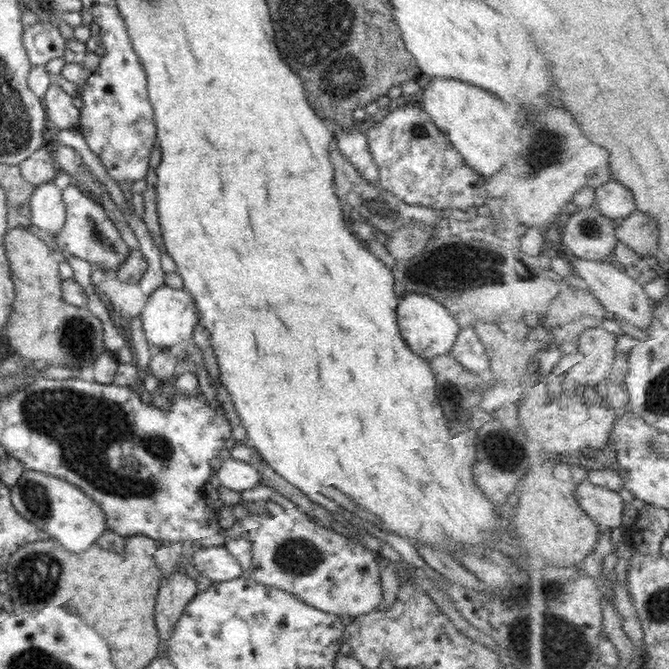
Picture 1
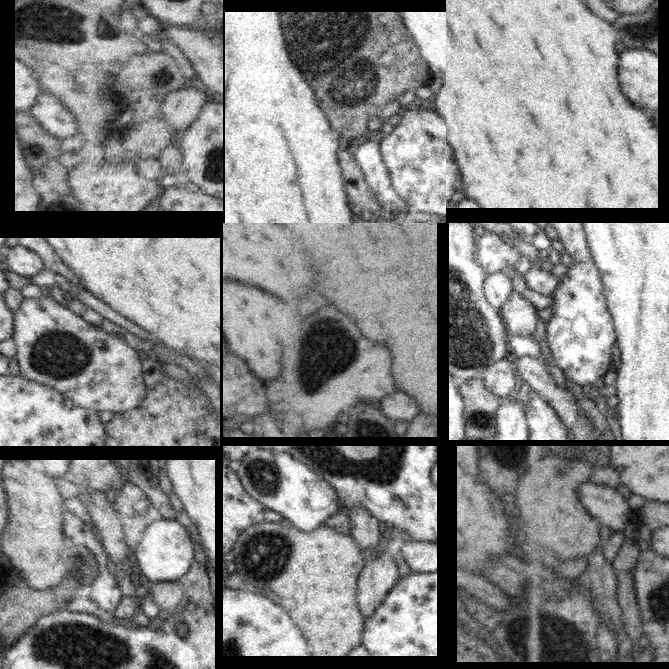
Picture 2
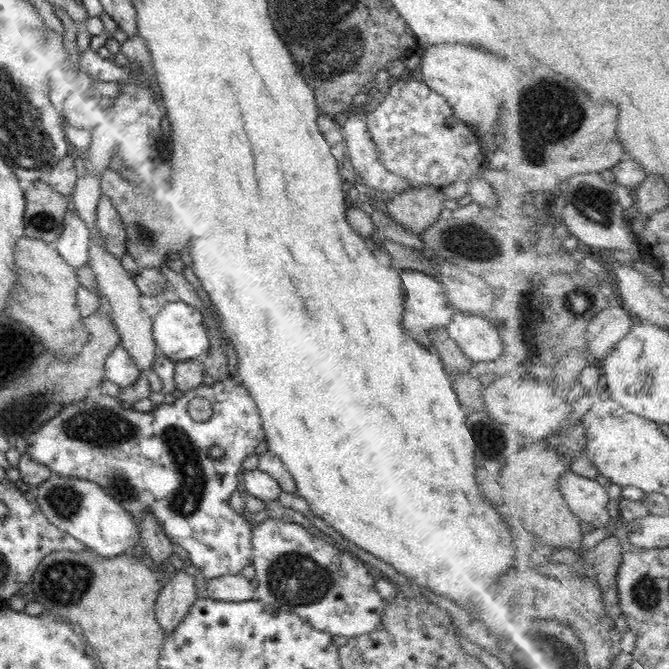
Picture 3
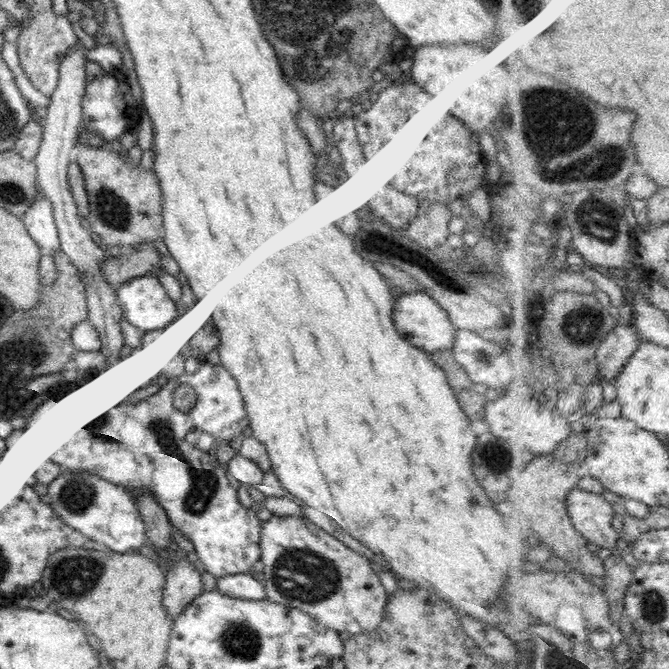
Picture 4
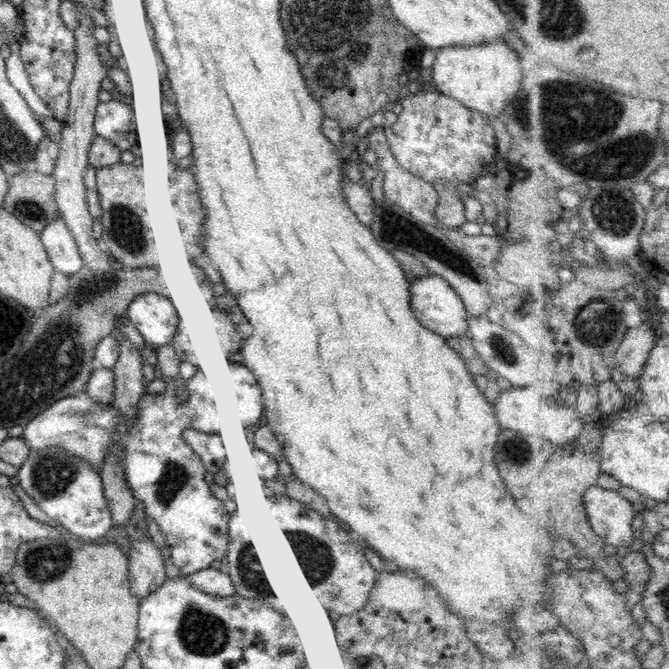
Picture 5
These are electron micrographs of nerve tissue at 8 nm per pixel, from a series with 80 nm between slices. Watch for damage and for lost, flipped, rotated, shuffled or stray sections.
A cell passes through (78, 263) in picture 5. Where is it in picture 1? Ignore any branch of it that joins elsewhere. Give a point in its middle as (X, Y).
(47, 206)

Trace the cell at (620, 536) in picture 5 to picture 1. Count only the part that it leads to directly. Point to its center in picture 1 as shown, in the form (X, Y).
(605, 507)

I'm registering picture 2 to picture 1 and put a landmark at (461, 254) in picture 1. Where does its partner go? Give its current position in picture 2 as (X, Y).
(41, 13)

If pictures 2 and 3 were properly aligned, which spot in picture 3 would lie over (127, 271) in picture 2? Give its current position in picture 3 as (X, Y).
(365, 495)

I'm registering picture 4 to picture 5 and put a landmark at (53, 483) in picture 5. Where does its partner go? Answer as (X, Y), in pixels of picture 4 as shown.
(85, 496)

